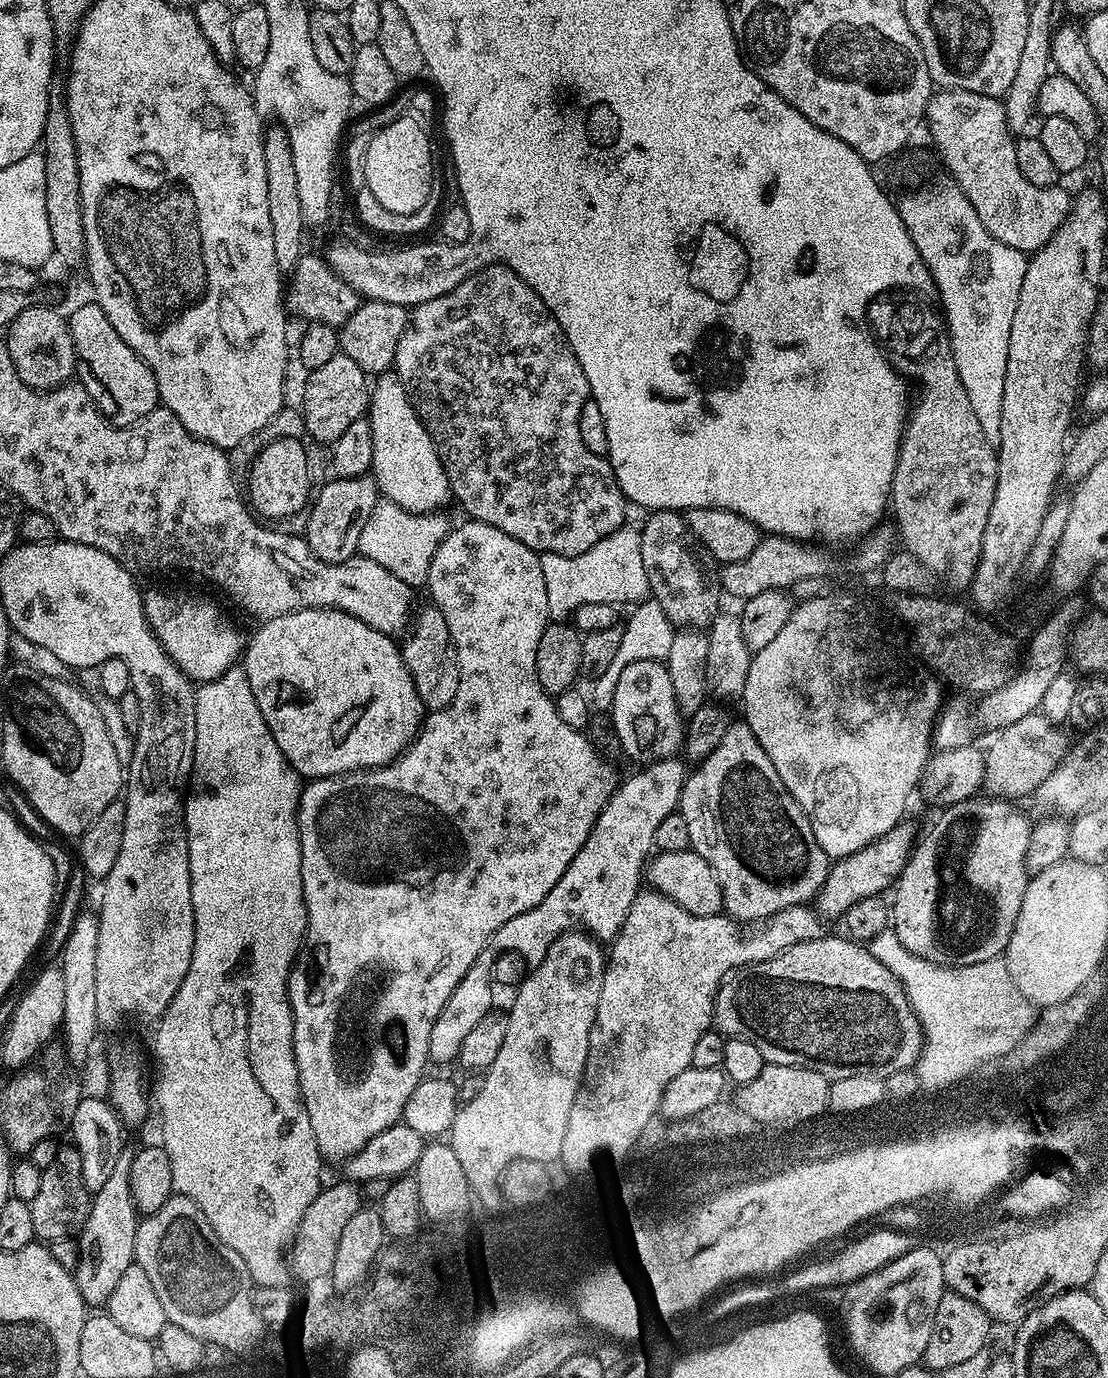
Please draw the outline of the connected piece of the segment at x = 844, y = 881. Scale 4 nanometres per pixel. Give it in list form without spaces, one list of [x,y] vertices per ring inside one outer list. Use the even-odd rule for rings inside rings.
[[[901,822],[894,826],[894,830],[890,830],[856,855],[839,857],[829,867],[826,882],[814,901],[815,910],[824,918],[840,918],[846,910],[850,910],[850,906],[854,906],[854,902],[887,893],[900,877],[917,839],[918,832],[915,832],[908,822]]]

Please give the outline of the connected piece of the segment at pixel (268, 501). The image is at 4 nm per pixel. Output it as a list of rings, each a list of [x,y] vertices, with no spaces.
[[[279,438],[253,458],[252,468],[248,472],[246,496],[251,507],[261,517],[269,516],[272,520],[284,520],[295,512],[305,511],[310,500],[310,492],[308,496],[308,452],[304,449],[304,444],[303,439]]]

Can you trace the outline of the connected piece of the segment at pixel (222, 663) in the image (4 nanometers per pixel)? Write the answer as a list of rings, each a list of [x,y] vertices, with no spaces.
[[[152,588],[143,593],[144,613],[150,630],[170,658],[193,682],[213,681],[235,667],[244,649],[244,640],[219,608],[204,596]]]

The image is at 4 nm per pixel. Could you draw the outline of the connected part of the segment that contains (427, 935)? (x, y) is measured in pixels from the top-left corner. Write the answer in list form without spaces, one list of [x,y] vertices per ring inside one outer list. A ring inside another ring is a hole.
[[[471,518],[465,519],[463,522],[465,524],[460,524],[457,528],[455,525],[446,534],[446,538],[442,538],[442,546],[438,546],[438,550],[434,554],[434,562],[430,562],[430,574],[426,585],[426,591],[432,595],[431,603],[442,614],[442,618],[446,618],[446,626],[450,630],[450,638],[458,658],[458,694],[454,698],[454,702],[450,702],[450,706],[446,706],[442,710],[429,711],[425,715],[419,732],[409,744],[408,749],[398,759],[392,760],[389,764],[383,764],[380,768],[369,768],[363,772],[343,772],[341,776],[312,778],[300,789],[296,821],[298,822],[298,838],[302,854],[302,894],[306,902],[308,928],[304,931],[304,942],[300,945],[300,952],[288,972],[288,1001],[292,1007],[292,1025],[294,1026],[292,1045],[298,1066],[300,1097],[304,1099],[304,1105],[310,1114],[314,1142],[325,1161],[347,1161],[348,1157],[353,1156],[355,1152],[361,1152],[366,1146],[366,1142],[370,1142],[370,1138],[382,1134],[382,1130],[391,1128],[403,1117],[404,1107],[410,1099],[410,1094],[414,1093],[414,1088],[420,1084],[421,1080],[425,1079],[424,1067],[429,1067],[430,1064],[428,1059],[430,1030],[434,1030],[434,1022],[438,1018],[438,1014],[442,1014],[442,1006],[446,1006],[446,998],[450,998],[450,994],[454,994],[454,986],[458,986],[458,982],[462,982],[462,978],[466,976],[466,970],[470,970],[470,966],[474,966],[474,958],[478,958],[478,954],[482,954],[492,932],[506,926],[506,922],[510,922],[510,918],[518,918],[518,914],[526,914],[526,910],[534,910],[534,906],[538,906],[538,902],[542,902],[542,898],[546,898],[546,894],[550,894],[550,890],[554,890],[554,886],[558,886],[558,878],[562,878],[562,874],[566,874],[566,866],[570,866],[570,862],[574,862],[574,854],[578,854],[578,850],[582,850],[582,842],[586,842],[586,838],[590,838],[590,830],[594,826],[598,814],[602,814],[602,808],[606,806],[607,800],[618,785],[615,770],[600,761],[595,746],[587,740],[587,735],[584,732],[576,732],[570,726],[566,726],[566,722],[562,722],[556,709],[555,699],[544,692],[538,682],[536,673],[538,642],[542,642],[542,630],[546,630],[546,626],[550,623],[546,606],[546,578],[542,578],[542,562],[539,555],[530,546],[518,542],[518,538],[510,538],[510,534],[502,534],[502,530],[498,530],[486,522]]]

